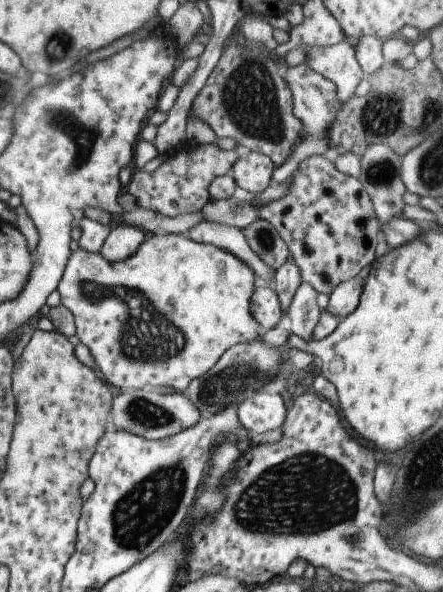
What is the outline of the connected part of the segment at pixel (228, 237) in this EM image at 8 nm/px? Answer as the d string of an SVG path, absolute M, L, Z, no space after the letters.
M198 222L186 231L186 235L196 243L210 244L230 252L250 267L268 286L272 286L275 271L248 247L244 234L238 228L212 222Z

